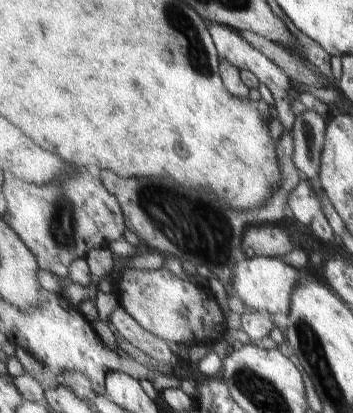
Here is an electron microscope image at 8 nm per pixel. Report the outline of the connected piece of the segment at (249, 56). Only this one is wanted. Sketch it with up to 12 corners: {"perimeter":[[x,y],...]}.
{"perimeter":[[209,30],[221,59],[251,71],[273,94],[280,136],[292,130],[288,76],[240,32]]}

